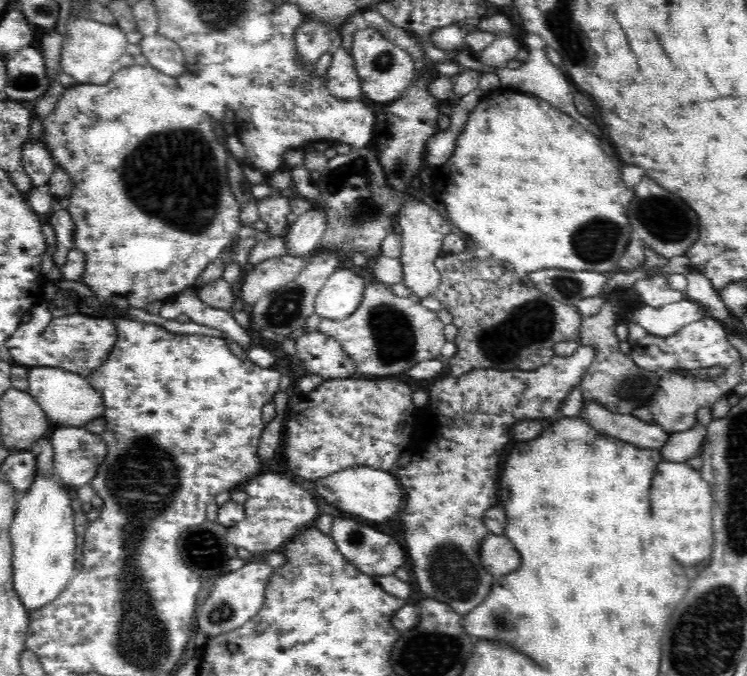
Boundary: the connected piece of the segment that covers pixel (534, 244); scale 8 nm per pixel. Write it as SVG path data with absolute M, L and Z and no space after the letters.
M497 89L483 95L480 102L476 104L468 117L466 132L458 140L458 148L454 152L454 162L458 168L458 174L454 178L456 184L444 186L444 188L432 189L432 194L445 206L446 218L450 223L458 227L460 231L472 236L471 241L482 248L486 248L495 260L502 260L504 265L514 268L514 270L524 270L524 272L536 272L544 268L563 268L564 270L594 270L610 275L618 269L620 258L626 253L627 246L633 237L632 227L628 222L628 204L634 198L632 190L624 190L624 182L620 178L618 168L612 164L612 160L604 154L600 148L600 140L594 138L594 134L582 130L578 122L574 122L568 114L552 108L548 102L530 98L526 93L500 92Z

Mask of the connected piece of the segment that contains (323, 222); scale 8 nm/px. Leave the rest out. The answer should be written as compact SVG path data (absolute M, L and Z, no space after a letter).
M310 209L298 215L288 230L286 230L285 246L288 255L296 257L309 257L315 252L324 237L328 219L322 209Z

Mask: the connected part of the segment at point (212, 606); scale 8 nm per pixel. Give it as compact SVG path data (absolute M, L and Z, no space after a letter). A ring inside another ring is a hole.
M248 562L242 568L219 576L211 590L202 610L196 614L196 627L204 636L224 635L231 630L244 626L254 618L262 608L265 599L265 586L269 581L273 568L265 562Z

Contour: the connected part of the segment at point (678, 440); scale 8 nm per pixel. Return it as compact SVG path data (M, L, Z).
M696 423L688 430L671 433L664 446L661 446L661 457L666 462L687 462L699 456L707 433L707 426Z

